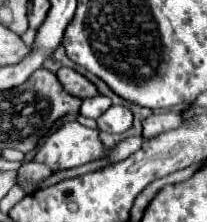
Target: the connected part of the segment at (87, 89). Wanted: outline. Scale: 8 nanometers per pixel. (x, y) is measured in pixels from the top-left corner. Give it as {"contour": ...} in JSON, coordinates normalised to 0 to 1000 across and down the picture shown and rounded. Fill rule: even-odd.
{"contour":[[[300,302],[280,311],[280,365],[300,374],[300,392],[357,428],[357,437],[386,437],[386,446],[415,446],[415,437],[454,437],[473,410],[464,392],[386,329],[367,329],[357,311],[329,311],[329,302]]]}

